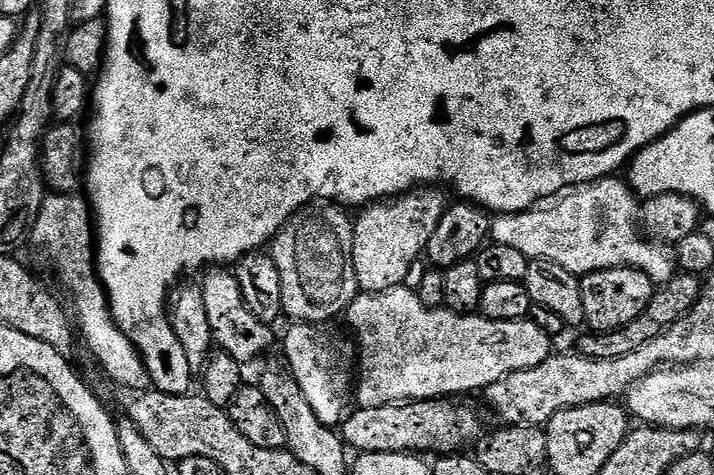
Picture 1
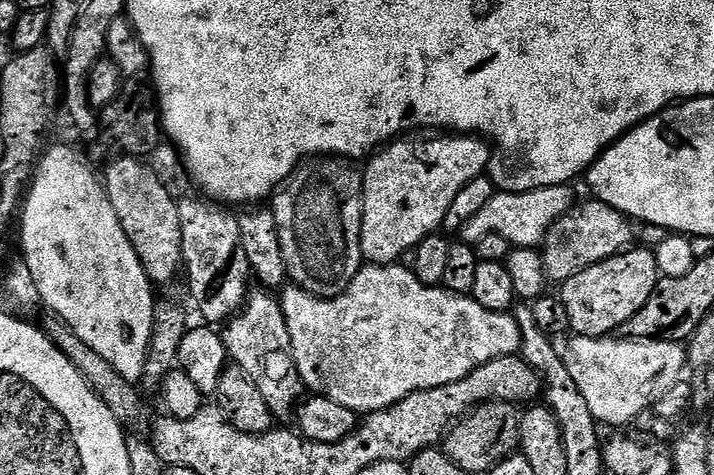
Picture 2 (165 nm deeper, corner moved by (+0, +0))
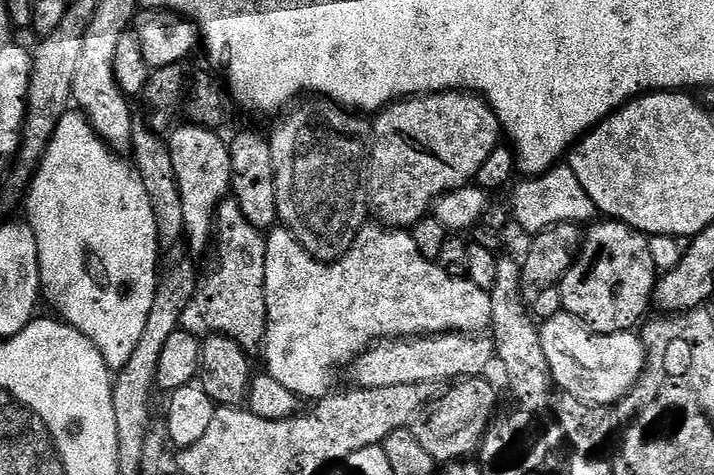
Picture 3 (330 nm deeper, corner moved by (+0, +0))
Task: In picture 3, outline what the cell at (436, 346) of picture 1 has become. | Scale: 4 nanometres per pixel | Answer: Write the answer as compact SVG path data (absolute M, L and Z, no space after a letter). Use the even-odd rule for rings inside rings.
M277 226L267 233L266 239L266 314L268 315L268 325L264 335L262 353L264 360L268 363L267 375L274 378L274 382L282 382L286 390L293 392L308 402L323 400L337 387L336 375L340 372L340 367L347 365L356 359L369 346L377 343L381 338L407 338L421 334L439 334L441 332L467 332L469 334L480 334L491 325L492 322L492 297L489 293L479 289L469 278L462 276L451 276L446 274L446 270L440 268L437 261L427 260L422 256L418 245L414 242L411 231L393 230L387 226L366 226L358 234L354 246L341 260L335 262L325 262L315 260L313 256L299 244L292 233L283 226Z

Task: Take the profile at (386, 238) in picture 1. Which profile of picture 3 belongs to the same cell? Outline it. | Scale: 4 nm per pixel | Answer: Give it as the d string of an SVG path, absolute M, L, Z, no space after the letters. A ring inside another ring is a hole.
M430 92L426 96L409 96L407 100L398 100L394 104L388 105L375 117L374 123L370 128L372 137L372 147L370 149L370 171L367 173L368 181L368 202L371 211L374 213L381 225L387 226L393 230L408 230L419 223L421 219L431 213L433 204L436 199L443 196L445 192L452 192L455 188L463 188L471 185L475 181L478 169L482 167L482 162L494 154L494 150L501 147L502 129L500 120L494 114L492 107L484 100L483 96L475 95L471 92Z

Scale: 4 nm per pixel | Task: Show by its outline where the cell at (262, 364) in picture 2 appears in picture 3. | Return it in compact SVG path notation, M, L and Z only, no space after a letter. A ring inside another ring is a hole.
M235 198L223 200L216 212L214 225L214 244L216 240L216 257L208 268L208 273L201 275L196 282L196 298L194 312L204 319L209 333L217 336L229 336L242 346L245 352L255 353L264 343L268 315L266 314L266 246L268 241L265 233L259 228L250 226L246 214L238 206Z

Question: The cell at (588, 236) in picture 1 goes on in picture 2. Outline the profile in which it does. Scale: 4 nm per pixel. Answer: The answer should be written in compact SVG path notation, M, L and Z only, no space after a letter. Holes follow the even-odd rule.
M559 184L529 192L497 191L496 195L490 198L490 202L486 202L483 210L478 210L478 214L474 214L464 223L463 243L474 246L482 242L486 234L502 234L502 238L506 238L506 242L510 242L513 249L539 249L544 243L544 236L549 228L552 228L554 222L558 222L558 218L562 218L574 207L572 190L569 185Z

